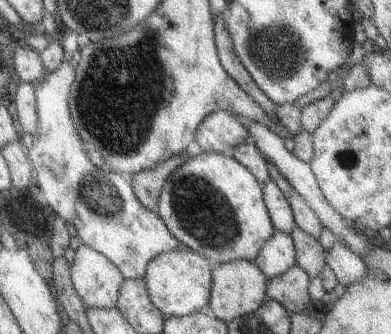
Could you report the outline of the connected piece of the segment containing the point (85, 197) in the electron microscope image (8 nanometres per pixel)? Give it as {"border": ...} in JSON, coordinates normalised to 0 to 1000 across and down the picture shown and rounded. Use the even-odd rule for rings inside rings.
{"border":[[[176,183],[161,189],[92,251],[92,395],[84,398],[84,422],[66,461],[87,512],[87,569],[113,584],[118,608],[136,620],[136,632],[159,650],[171,668],[187,671],[197,689],[197,710],[207,728],[251,751],[292,787],[315,820],[320,838],[368,829],[379,787],[409,757],[445,746],[473,743],[432,698],[422,668],[396,632],[379,629],[340,578],[338,548],[330,530],[315,521],[248,503],[223,467],[223,440],[192,365],[182,350],[176,281],[192,243],[194,210],[176,195]]]}

